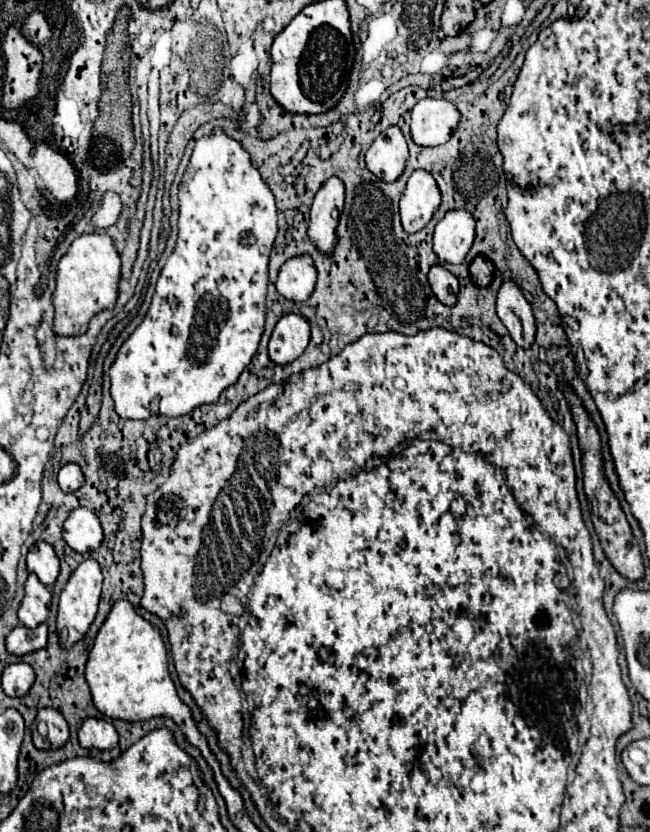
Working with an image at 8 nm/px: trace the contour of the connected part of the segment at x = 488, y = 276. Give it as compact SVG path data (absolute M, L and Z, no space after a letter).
M478 255L472 265L470 265L470 275L472 275L472 281L478 285L478 287L488 287L494 279L494 265L488 257L484 255Z

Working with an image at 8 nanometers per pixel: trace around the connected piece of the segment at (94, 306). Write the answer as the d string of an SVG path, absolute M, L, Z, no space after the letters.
M84 233L72 241L68 251L58 263L56 289L52 303L56 307L54 333L56 335L82 335L88 329L88 321L104 311L112 309L118 297L120 281L120 255L106 233Z

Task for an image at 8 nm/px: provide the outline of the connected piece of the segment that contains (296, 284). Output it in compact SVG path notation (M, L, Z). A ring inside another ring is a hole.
M298 255L288 259L280 267L276 289L286 299L300 303L312 295L314 283L316 283L316 267L312 265L310 257Z

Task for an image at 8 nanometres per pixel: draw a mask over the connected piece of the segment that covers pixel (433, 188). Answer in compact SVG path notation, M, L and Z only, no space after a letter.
M418 169L410 175L400 199L400 217L406 233L416 233L428 225L438 211L442 195L432 173Z

